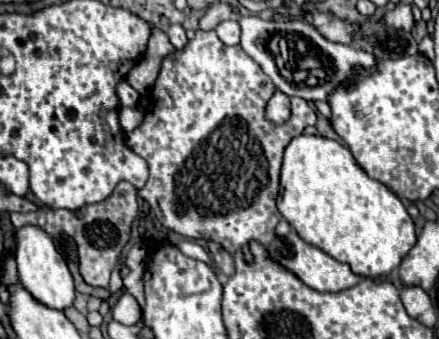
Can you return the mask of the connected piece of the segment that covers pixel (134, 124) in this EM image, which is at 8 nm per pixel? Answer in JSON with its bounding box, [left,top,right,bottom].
[120,108,144,132]

